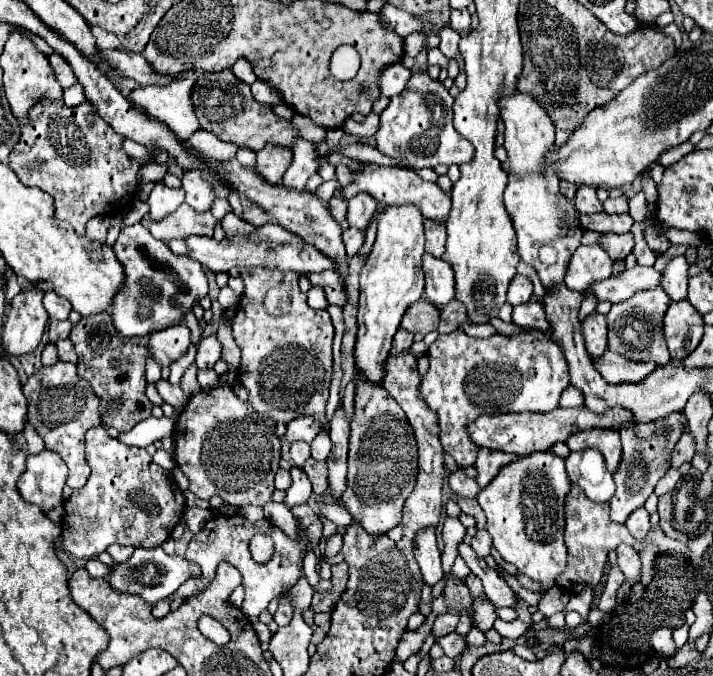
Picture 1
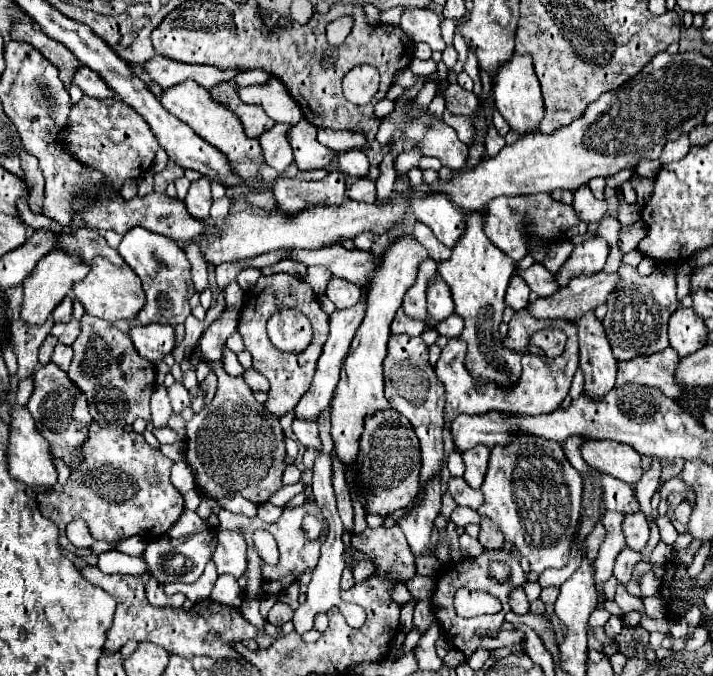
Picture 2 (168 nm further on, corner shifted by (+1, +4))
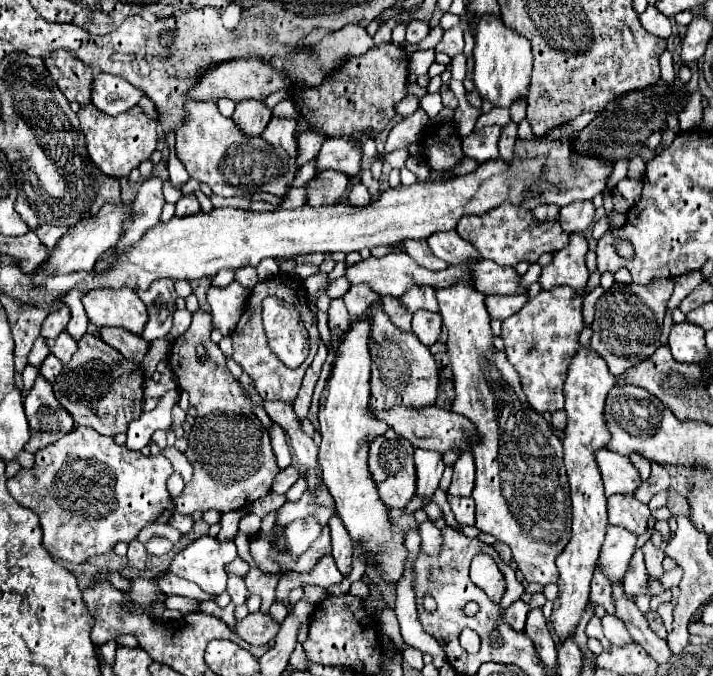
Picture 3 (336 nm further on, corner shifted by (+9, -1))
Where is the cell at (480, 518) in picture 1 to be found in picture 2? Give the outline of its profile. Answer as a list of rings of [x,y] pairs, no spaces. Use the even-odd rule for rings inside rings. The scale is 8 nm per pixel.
[[[488,517],[480,519],[480,543],[486,549],[502,549],[504,545],[504,537],[498,533],[498,527]]]

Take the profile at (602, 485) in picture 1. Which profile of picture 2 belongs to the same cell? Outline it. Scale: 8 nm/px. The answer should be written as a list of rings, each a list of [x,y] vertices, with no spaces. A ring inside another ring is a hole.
[[[598,473],[598,479],[602,485],[602,503],[606,509],[622,511],[622,513],[640,511],[638,499],[630,485],[624,485],[624,481],[616,481],[614,477],[608,477],[606,473]]]

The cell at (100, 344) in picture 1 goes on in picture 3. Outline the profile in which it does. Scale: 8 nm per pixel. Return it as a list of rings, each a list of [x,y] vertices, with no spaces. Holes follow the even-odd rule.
[[[86,334],[78,342],[78,352],[64,366],[52,388],[58,402],[68,410],[68,414],[72,414],[76,424],[90,426],[104,436],[126,432],[128,424],[142,414],[140,402],[144,398],[144,372],[138,364],[128,362],[118,350],[94,334]]]

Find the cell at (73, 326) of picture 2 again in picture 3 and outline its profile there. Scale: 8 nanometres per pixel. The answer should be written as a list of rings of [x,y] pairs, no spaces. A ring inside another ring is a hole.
[[[62,332],[56,340],[48,340],[46,344],[48,344],[50,352],[52,352],[58,360],[62,360],[64,364],[70,362],[70,358],[72,358],[72,354],[76,352],[76,346],[78,346],[76,340],[74,340],[68,332]]]

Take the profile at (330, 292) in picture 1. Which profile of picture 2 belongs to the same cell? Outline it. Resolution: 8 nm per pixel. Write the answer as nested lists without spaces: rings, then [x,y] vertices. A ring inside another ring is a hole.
[[[332,277],[326,287],[326,297],[338,307],[338,309],[348,309],[356,305],[356,301],[362,297],[362,289],[358,285],[352,285],[340,277]]]

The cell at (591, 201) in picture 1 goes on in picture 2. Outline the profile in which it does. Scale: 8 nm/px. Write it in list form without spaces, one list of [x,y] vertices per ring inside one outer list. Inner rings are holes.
[[[582,185],[574,191],[572,207],[576,209],[578,217],[586,223],[596,223],[606,215],[606,201],[598,201],[588,189],[588,185]]]

